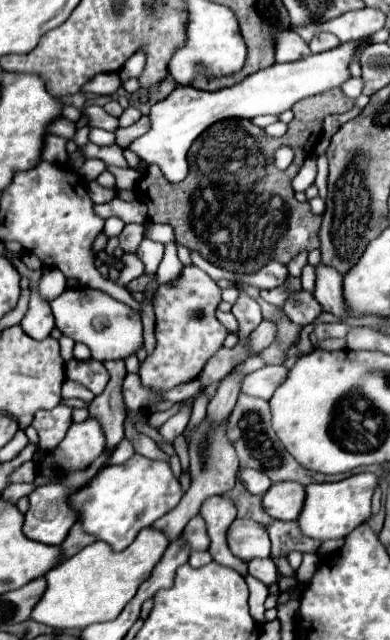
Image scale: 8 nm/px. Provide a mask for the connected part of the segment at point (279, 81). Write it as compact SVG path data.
M366 38L344 42L332 50L310 54L308 58L300 62L286 62L286 64L274 64L264 70L258 70L244 78L242 82L220 88L214 92L208 90L196 90L190 86L176 88L166 100L156 102L150 110L152 130L144 136L136 138L128 148L136 152L142 160L148 164L156 164L168 182L180 182L188 174L188 162L186 154L192 146L192 142L212 124L230 120L230 118L242 118L252 120L262 114L282 114L290 110L298 100L322 94L332 88L340 88L346 80L350 80L350 62L358 56L358 52L366 46Z

